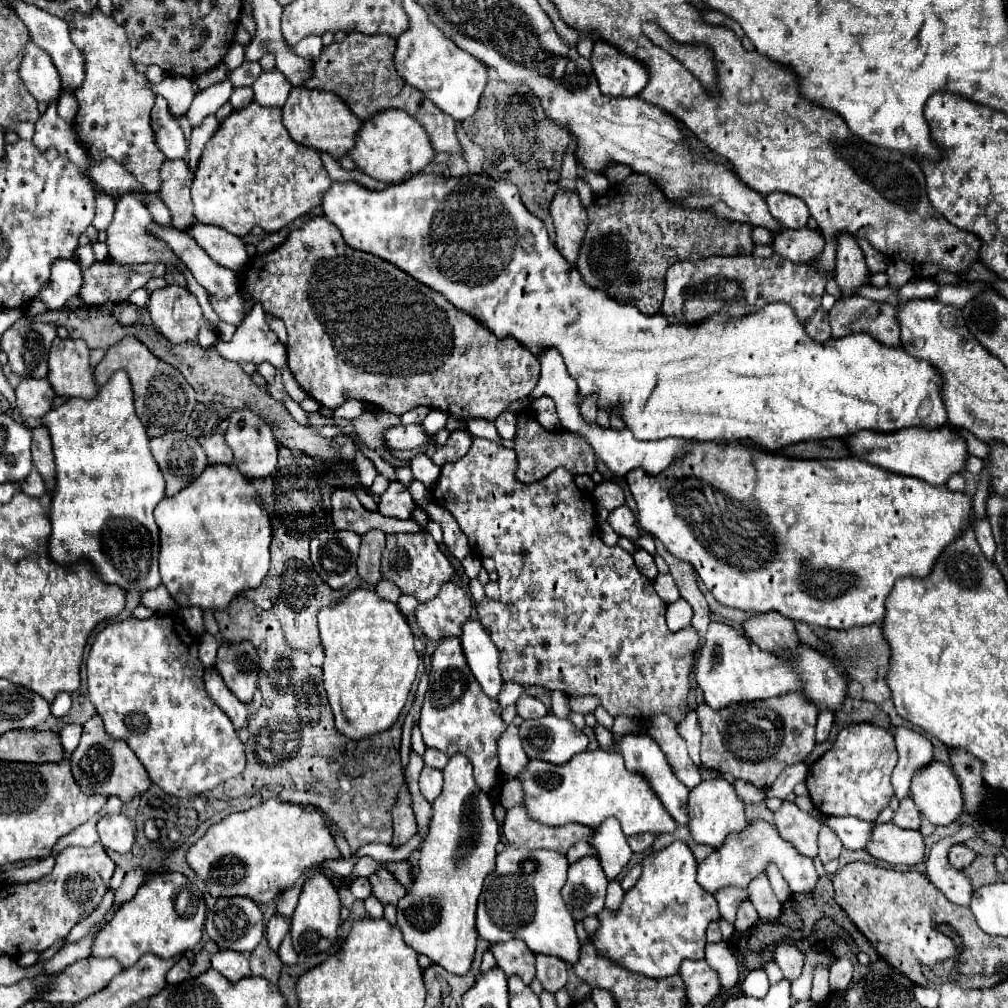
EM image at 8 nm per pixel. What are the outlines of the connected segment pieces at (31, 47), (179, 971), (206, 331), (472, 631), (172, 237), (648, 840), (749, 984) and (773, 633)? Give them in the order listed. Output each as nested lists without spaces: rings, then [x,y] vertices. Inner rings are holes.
[[[32,39],[24,45],[24,57],[20,63],[20,77],[26,85],[26,89],[34,95],[36,101],[50,103],[60,93],[60,77],[58,71],[50,59],[50,55],[34,45]]]
[[[178,959],[176,963],[174,963],[174,967],[168,971],[168,975],[166,975],[166,981],[170,983],[170,985],[178,985],[178,983],[182,983],[182,981],[186,981],[188,977],[190,977],[190,963],[188,963],[188,959]]]
[[[202,325],[202,327],[200,327],[200,333],[198,333],[198,343],[200,343],[202,347],[212,347],[216,341],[218,341],[218,337],[216,337],[214,329],[210,329],[208,325]]]
[[[468,621],[462,629],[464,633],[460,639],[464,647],[464,657],[476,681],[490,699],[498,699],[498,693],[504,685],[500,673],[500,651],[478,621]]]
[[[150,223],[148,233],[164,241],[212,297],[228,297],[228,293],[238,291],[236,273],[220,267],[214,259],[204,255],[204,251],[200,251],[198,243],[188,233],[160,223]]]
[[[634,835],[634,837],[628,837],[628,845],[632,847],[634,853],[644,853],[646,849],[652,847],[654,843],[654,835]]]
[[[762,969],[748,973],[742,983],[742,993],[750,995],[750,997],[758,997],[758,999],[762,999],[768,993],[768,989],[770,989],[770,981]]]
[[[764,613],[764,615],[744,621],[744,633],[760,649],[774,651],[778,655],[786,649],[796,651],[800,643],[794,623],[778,613]]]

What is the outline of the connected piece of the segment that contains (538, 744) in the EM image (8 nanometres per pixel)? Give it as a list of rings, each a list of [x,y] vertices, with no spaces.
[[[556,715],[524,721],[520,727],[520,739],[530,759],[540,759],[554,765],[568,763],[574,755],[586,751],[590,743],[572,721],[558,719]]]

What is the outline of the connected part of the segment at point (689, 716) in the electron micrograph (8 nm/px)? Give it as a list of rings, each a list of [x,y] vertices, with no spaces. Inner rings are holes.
[[[690,707],[690,711],[684,715],[684,719],[678,723],[678,733],[684,737],[686,745],[688,745],[688,753],[690,759],[696,763],[696,767],[704,769],[702,761],[700,761],[700,725],[696,719],[696,709]]]

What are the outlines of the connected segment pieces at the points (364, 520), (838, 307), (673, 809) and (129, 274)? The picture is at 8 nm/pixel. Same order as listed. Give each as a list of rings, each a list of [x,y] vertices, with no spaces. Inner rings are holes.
[[[336,489],[332,493],[332,521],[338,531],[354,531],[364,535],[372,529],[380,529],[384,533],[418,533],[424,531],[414,519],[392,519],[380,513],[370,513],[362,507],[354,491]]]
[[[852,295],[846,299],[838,299],[828,315],[832,325],[832,337],[844,337],[850,333],[870,333],[884,345],[900,345],[900,329],[896,327],[896,319],[892,319],[894,307],[890,303],[878,303],[860,295]]]
[[[626,735],[620,741],[620,753],[624,755],[628,769],[644,773],[644,777],[652,783],[652,789],[656,791],[656,795],[660,797],[660,801],[664,803],[668,813],[674,817],[674,821],[682,827],[688,827],[688,793],[690,793],[690,789],[684,783],[680,783],[678,777],[672,773],[660,747],[646,735]]]
[[[116,261],[96,263],[84,273],[84,291],[80,297],[86,305],[102,305],[106,301],[122,303],[134,289],[146,285],[152,277],[162,277],[166,273],[164,263],[144,263],[144,265],[122,265]]]

